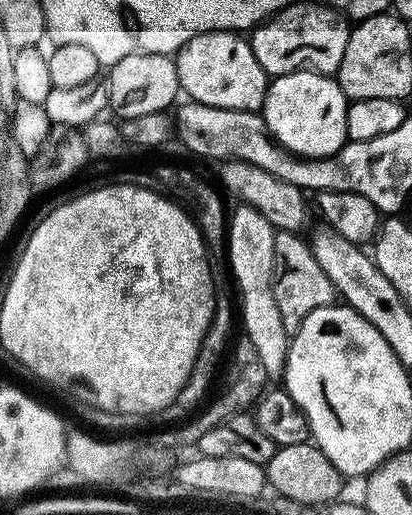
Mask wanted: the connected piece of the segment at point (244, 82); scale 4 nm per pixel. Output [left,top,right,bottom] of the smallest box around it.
[174,30,270,111]

